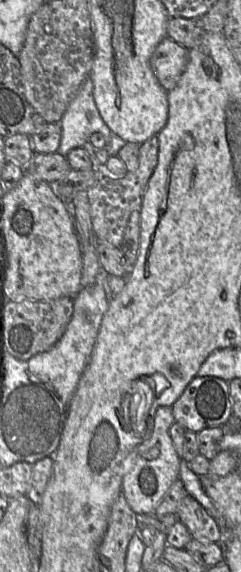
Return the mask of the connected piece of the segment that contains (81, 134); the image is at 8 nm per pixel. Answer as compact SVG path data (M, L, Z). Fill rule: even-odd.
M86 77L78 92L70 101L60 122L61 140L57 152L66 156L76 147L82 147L89 141L93 132L100 132L110 141L112 130L102 119L93 97L93 83Z

